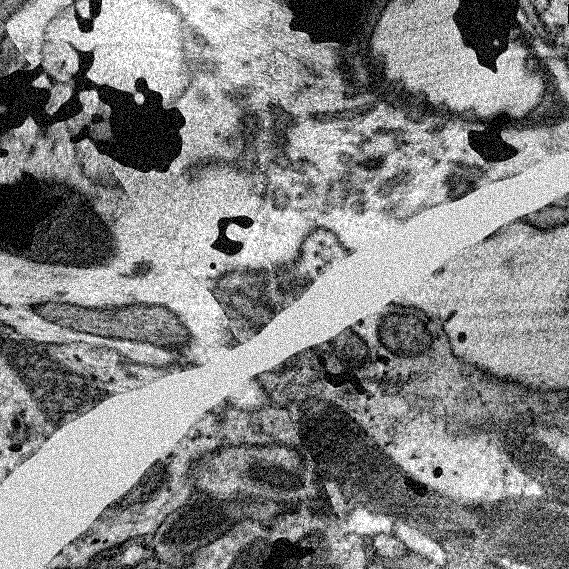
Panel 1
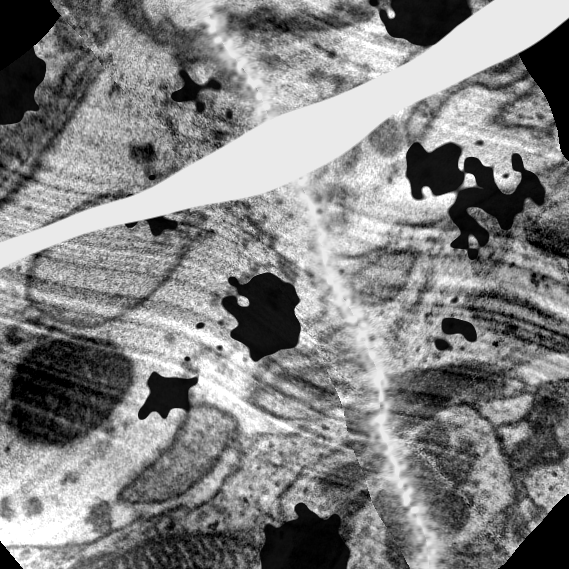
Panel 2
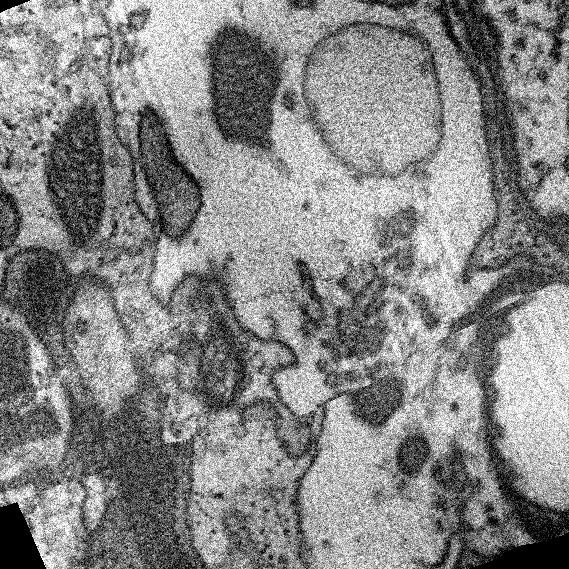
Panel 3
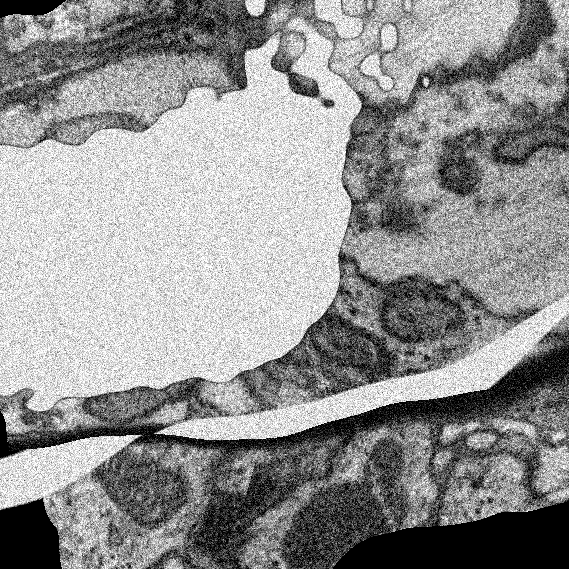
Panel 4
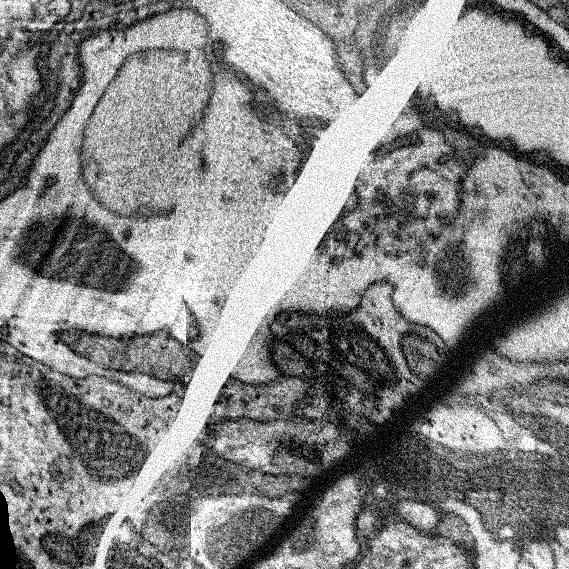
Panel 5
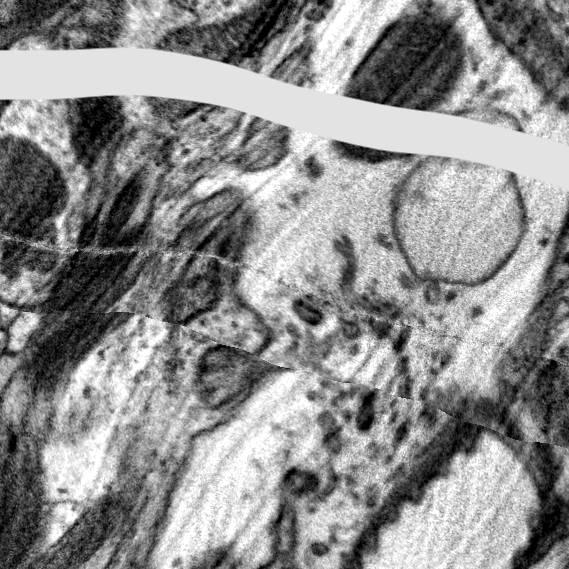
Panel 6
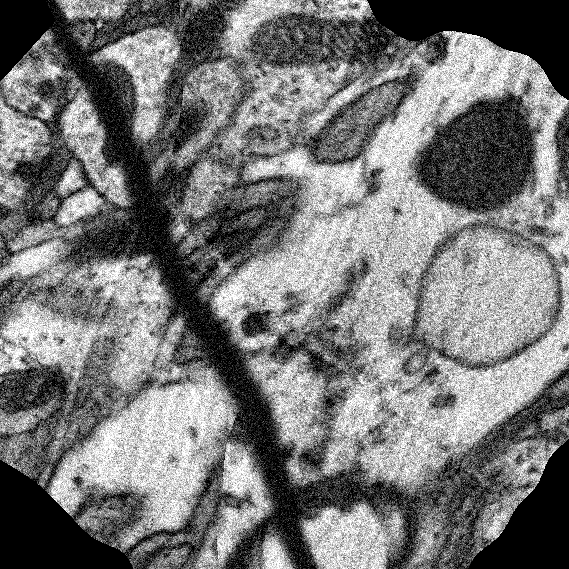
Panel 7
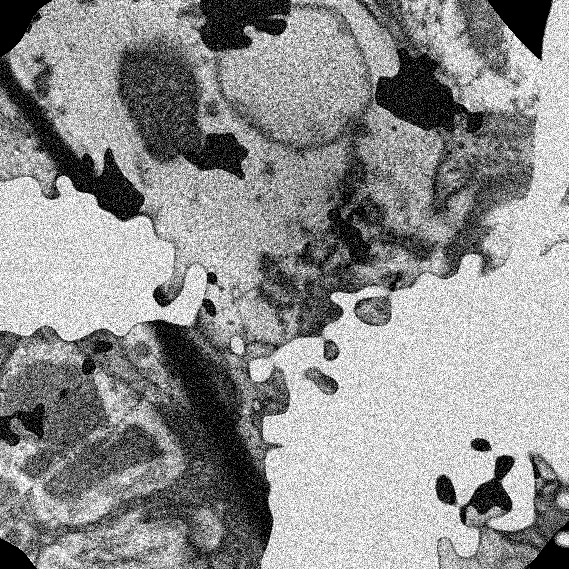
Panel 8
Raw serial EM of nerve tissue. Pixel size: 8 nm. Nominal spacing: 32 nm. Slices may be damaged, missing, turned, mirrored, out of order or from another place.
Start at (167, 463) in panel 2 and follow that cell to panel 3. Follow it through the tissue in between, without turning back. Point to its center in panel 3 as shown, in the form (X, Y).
(178, 200)

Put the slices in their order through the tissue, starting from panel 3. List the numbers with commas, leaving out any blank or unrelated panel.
3, 8, 5, 4, 1, 6, 7, 2

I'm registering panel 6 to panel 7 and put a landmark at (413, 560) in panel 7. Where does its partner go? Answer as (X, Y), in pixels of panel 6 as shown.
(565, 478)

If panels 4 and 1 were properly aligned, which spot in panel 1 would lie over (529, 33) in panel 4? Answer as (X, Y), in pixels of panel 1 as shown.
(550, 115)

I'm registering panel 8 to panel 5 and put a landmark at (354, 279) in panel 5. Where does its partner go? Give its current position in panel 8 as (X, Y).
(255, 323)

